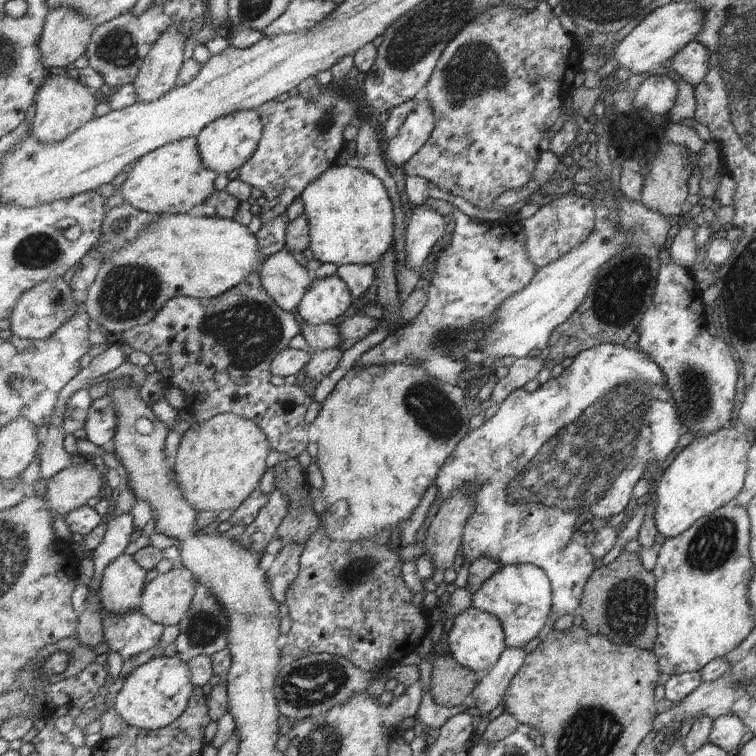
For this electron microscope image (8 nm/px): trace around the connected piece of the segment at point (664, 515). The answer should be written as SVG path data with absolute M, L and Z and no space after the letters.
M738 426L721 428L712 435L686 444L674 461L664 470L656 494L656 529L665 539L681 536L697 520L733 501L743 490L747 452L751 444Z

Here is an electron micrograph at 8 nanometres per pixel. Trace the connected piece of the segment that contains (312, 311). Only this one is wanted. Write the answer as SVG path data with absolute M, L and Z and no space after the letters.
M338 275L323 280L314 278L298 313L311 326L327 324L341 318L353 301L349 286Z

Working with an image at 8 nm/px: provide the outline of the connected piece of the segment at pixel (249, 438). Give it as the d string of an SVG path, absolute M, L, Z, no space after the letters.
M223 413L203 424L184 427L173 468L181 492L198 513L235 512L259 488L271 450L269 438L259 425L243 416Z

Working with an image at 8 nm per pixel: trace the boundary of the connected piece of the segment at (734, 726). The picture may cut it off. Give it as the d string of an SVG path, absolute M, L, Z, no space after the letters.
M721 715L712 720L707 743L717 745L724 751L736 751L749 735L748 728L735 715Z

